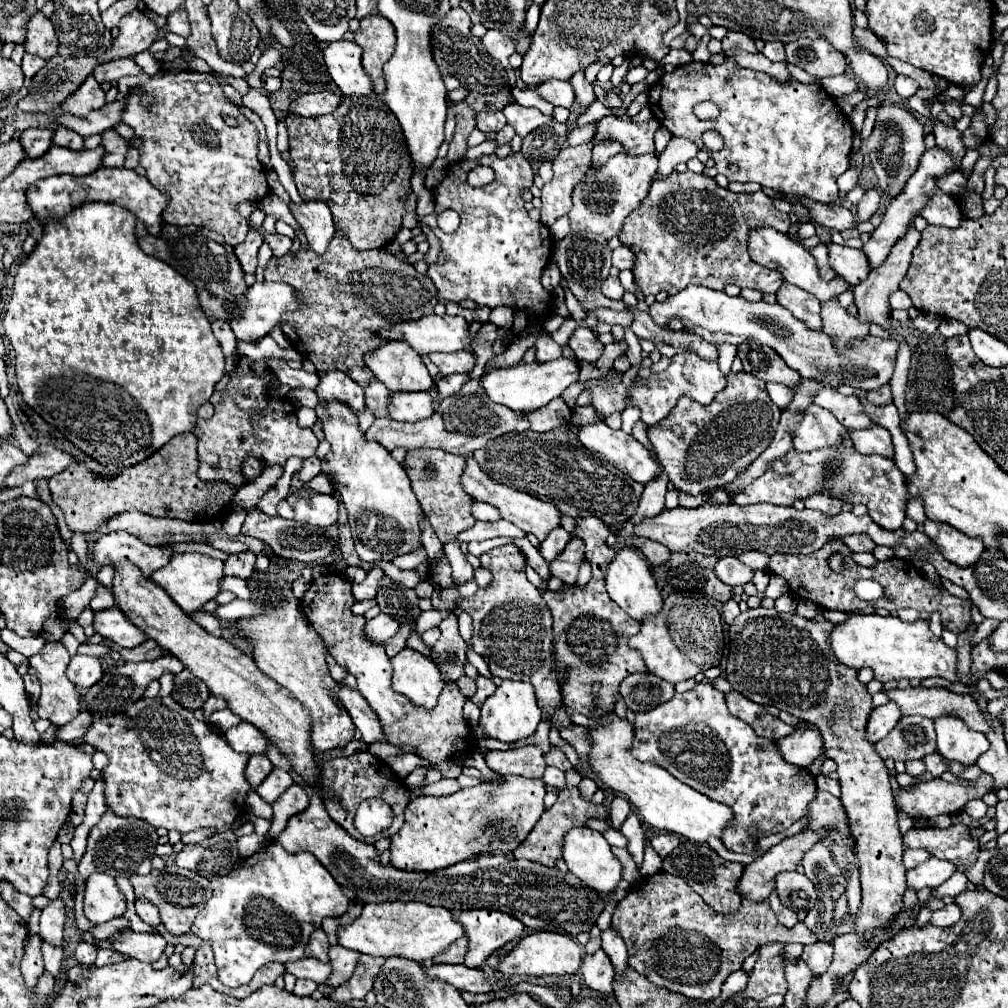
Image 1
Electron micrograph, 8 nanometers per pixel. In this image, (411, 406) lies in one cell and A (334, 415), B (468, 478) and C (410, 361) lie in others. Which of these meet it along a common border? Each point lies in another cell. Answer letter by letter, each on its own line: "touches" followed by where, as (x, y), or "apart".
A: apart
B: apart
C: touches (410, 392)

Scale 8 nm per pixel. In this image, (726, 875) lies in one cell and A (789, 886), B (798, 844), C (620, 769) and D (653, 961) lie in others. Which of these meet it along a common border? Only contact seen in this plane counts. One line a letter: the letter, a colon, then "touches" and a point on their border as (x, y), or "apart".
A: apart
B: touches (737, 883)
C: touches (692, 840)
D: touches (701, 896)

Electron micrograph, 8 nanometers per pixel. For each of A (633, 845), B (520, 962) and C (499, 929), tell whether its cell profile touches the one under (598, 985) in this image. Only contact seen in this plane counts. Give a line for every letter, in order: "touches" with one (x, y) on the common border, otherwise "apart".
A: apart
B: touches (581, 963)
C: apart

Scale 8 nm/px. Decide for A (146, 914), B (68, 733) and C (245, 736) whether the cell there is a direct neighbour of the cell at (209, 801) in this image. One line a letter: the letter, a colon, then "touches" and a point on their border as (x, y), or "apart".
A: apart
B: touches (86, 730)
C: touches (233, 748)

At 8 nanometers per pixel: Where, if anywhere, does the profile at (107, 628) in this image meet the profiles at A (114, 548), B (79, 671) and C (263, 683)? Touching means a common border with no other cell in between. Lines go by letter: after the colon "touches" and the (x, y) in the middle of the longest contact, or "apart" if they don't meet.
A: apart
B: apart
C: touches (132, 621)

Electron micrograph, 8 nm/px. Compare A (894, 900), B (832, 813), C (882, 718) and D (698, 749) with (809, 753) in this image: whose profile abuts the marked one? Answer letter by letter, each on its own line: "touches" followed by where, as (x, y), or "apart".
A: touches (822, 737)
B: apart
C: apart
D: touches (784, 759)

